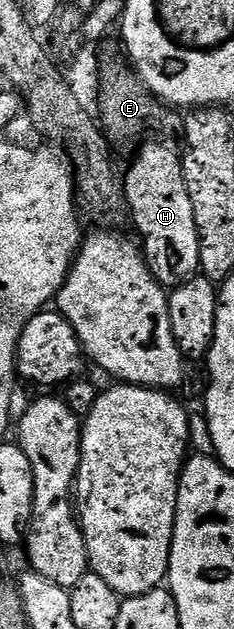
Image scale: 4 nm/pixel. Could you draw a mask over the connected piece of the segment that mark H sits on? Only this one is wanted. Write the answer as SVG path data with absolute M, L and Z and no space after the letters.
M147 141L133 157L129 172L125 173L126 199L129 200L131 221L135 225L142 243L142 251L149 264L149 270L154 279L164 288L173 288L193 277L200 269L199 264L199 230L196 228L196 218L188 195L187 184L184 183L183 162L181 153L164 142Z

